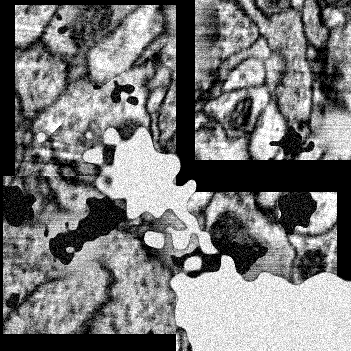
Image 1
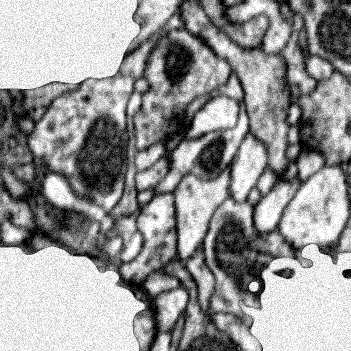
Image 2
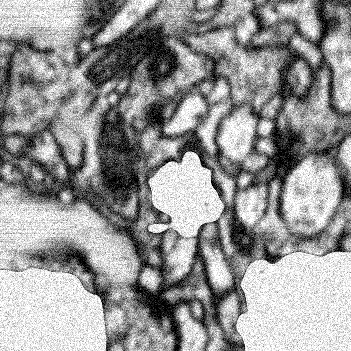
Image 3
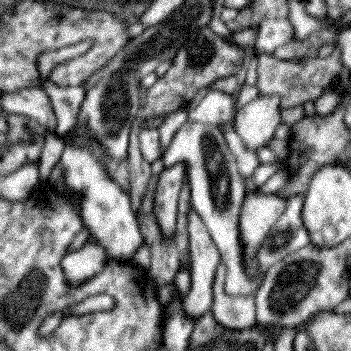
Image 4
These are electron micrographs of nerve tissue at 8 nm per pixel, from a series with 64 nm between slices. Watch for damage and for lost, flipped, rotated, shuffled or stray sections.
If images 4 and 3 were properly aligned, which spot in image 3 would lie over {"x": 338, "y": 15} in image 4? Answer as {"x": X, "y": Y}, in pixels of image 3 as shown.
{"x": 303, "y": 1}

